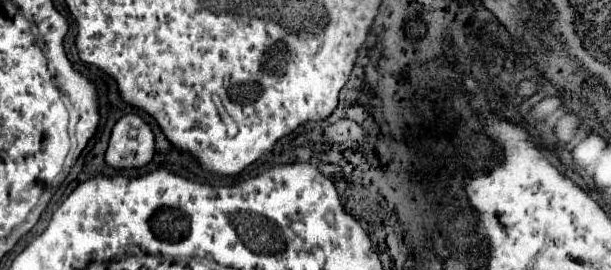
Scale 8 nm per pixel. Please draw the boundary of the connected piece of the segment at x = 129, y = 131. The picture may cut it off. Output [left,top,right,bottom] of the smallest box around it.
[106,115,154,171]

